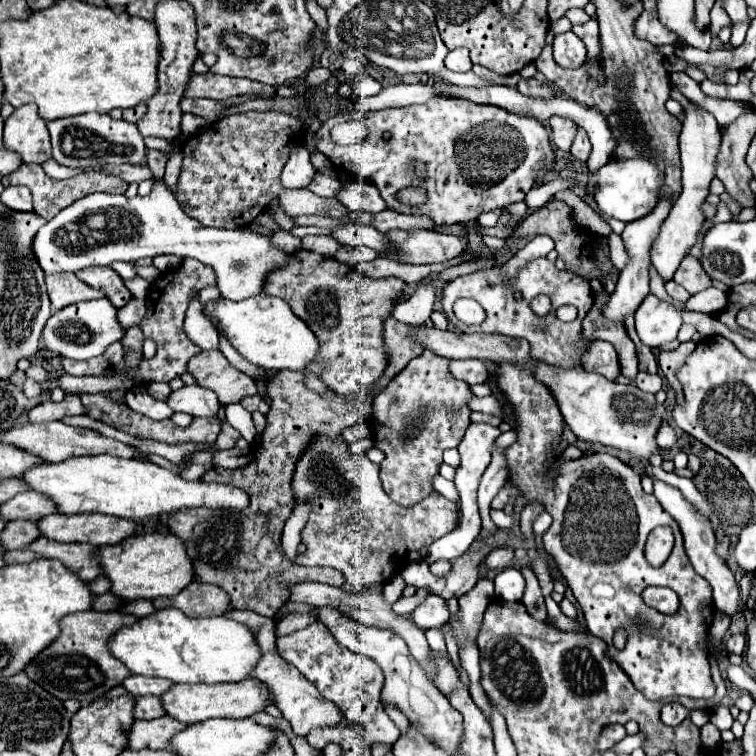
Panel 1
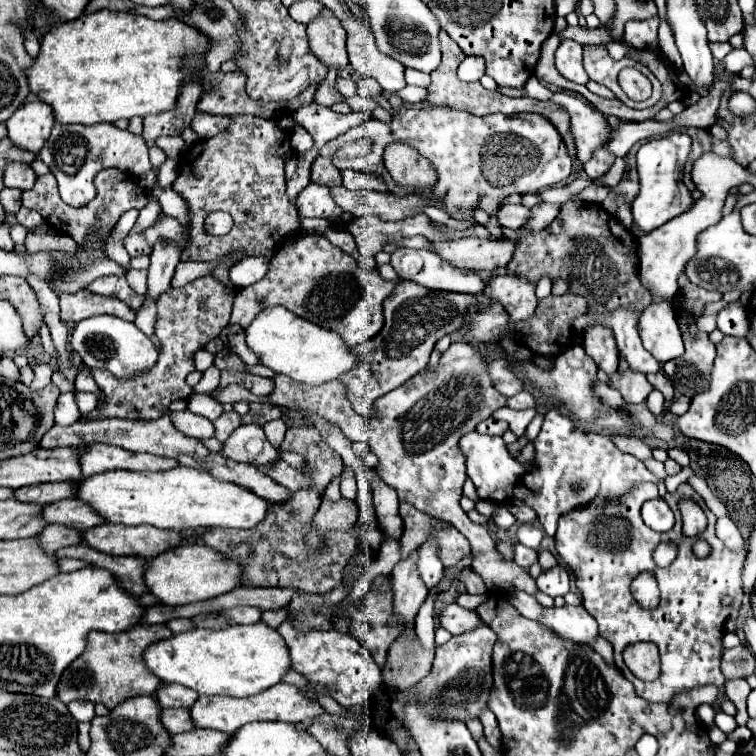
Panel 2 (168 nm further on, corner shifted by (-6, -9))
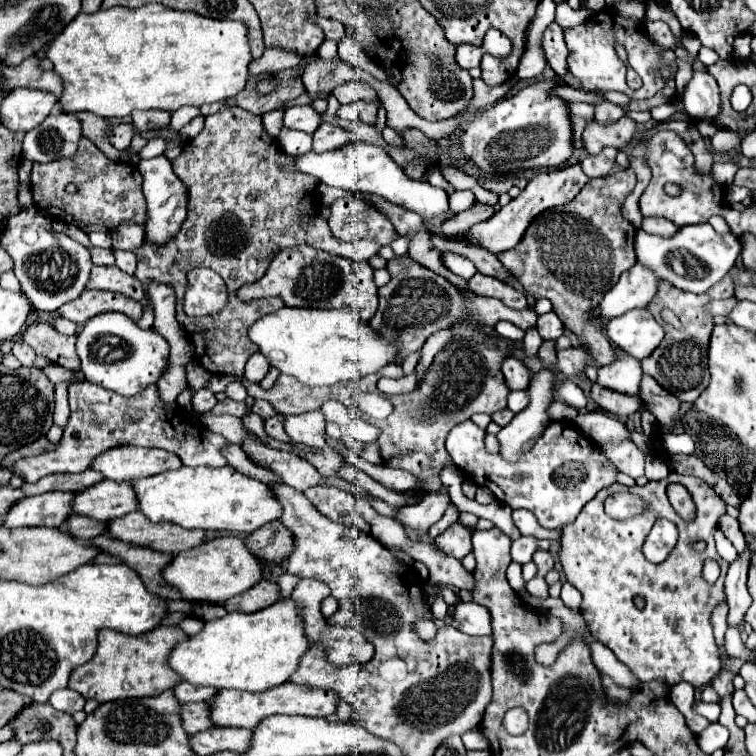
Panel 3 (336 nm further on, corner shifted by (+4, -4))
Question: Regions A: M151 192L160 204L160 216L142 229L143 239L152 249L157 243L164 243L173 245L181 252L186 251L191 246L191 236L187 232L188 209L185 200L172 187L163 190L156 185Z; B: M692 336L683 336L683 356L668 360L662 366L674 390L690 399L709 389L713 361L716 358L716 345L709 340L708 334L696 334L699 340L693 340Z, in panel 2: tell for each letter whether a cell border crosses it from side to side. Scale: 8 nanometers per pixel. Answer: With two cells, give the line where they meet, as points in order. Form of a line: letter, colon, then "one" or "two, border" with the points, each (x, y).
A: two, border (160, 215), (166, 214), (174, 217), (186, 230)
B: one

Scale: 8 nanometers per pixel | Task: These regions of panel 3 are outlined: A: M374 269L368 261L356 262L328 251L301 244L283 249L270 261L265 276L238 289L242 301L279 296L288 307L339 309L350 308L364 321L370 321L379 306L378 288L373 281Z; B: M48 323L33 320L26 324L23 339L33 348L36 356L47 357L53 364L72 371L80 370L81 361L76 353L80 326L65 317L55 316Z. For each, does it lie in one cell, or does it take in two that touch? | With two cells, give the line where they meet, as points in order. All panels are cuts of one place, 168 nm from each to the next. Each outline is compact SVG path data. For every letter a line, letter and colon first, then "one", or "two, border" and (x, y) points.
A: one
B: two, border (51, 321), (51, 325), (58, 332), (67, 335), (74, 332), (77, 333)

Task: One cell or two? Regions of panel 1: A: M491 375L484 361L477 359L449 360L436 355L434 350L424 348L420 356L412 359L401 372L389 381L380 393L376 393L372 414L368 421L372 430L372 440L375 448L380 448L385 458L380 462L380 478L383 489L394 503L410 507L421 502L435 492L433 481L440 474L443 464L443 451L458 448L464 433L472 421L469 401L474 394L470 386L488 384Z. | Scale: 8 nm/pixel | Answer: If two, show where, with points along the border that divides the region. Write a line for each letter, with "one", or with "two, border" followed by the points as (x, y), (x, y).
A: two, border (450, 360), (450, 372), (469, 386)

